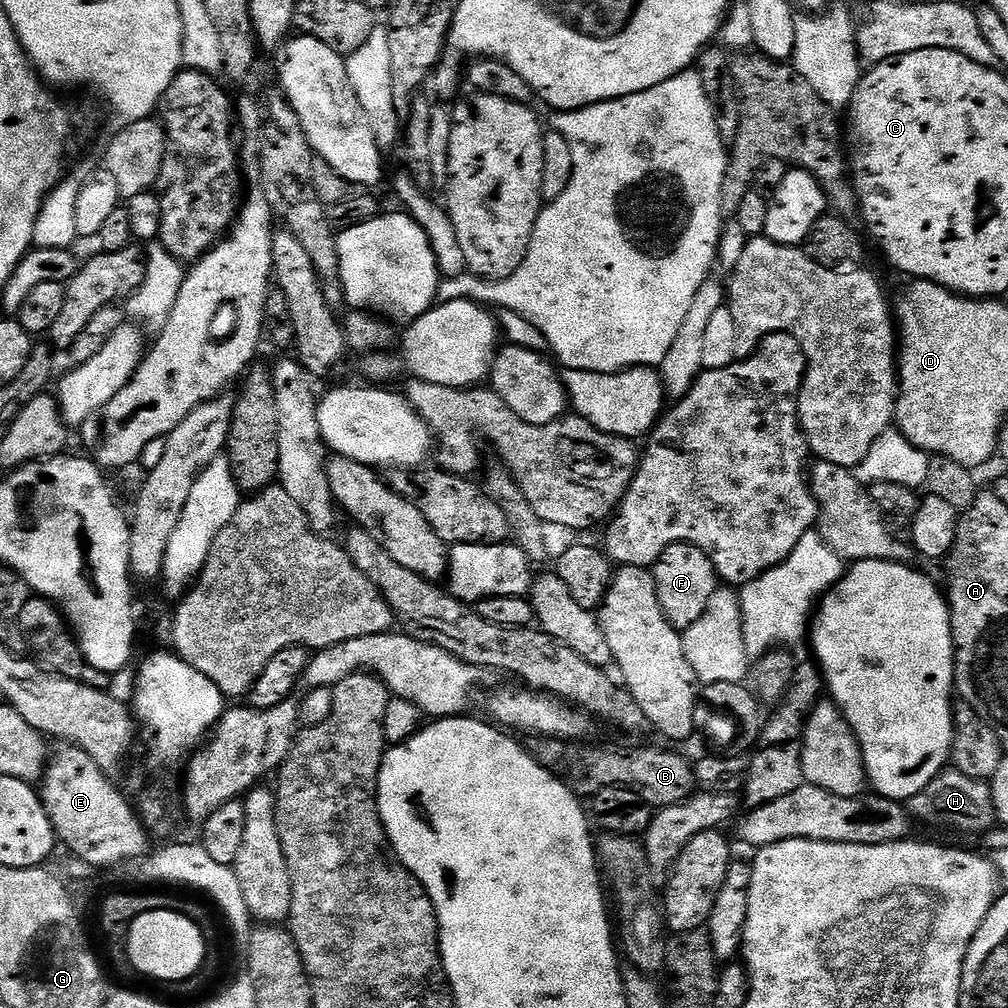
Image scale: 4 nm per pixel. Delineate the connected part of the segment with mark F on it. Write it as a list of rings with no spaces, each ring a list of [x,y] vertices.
[[[671,544],[658,558],[654,566],[658,602],[666,618],[676,629],[694,626],[698,618],[710,606],[710,598],[716,593],[718,577],[710,558],[693,544]]]

